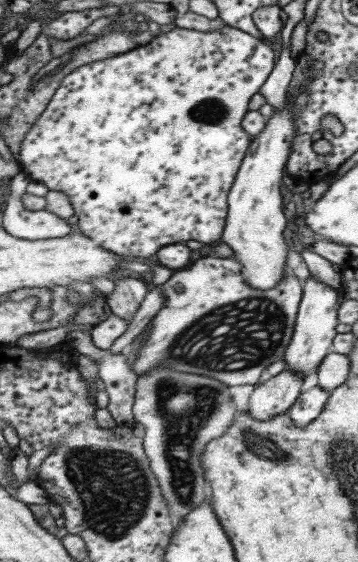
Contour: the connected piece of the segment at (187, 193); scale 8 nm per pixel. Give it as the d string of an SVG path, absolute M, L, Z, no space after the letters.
M175 25L169 32L162 32L150 42L141 45L128 53L109 57L83 65L67 75L62 86L55 93L49 107L34 124L21 149L22 171L29 180L40 181L49 190L67 193L75 207L78 217L76 227L83 234L90 236L98 245L121 256L150 258L157 255L162 248L183 243L185 241L200 241L212 243L218 241L225 233L225 225L229 217L229 193L237 179L245 155L253 143L253 136L243 128L243 120L249 110L249 103L262 85L269 79L276 65L276 48L272 43L254 37L243 29L226 25L214 32L200 32L194 29L184 29Z

